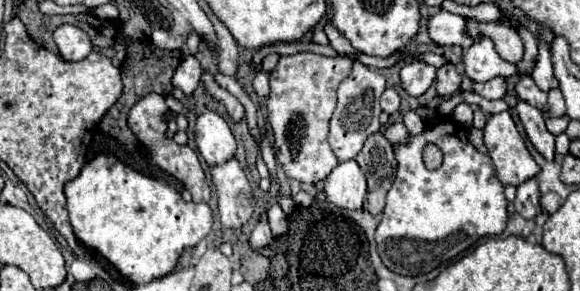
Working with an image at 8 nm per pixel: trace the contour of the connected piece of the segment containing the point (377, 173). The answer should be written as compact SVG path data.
M376 132L368 136L364 148L356 156L356 162L368 180L368 198L364 208L376 216L384 208L384 198L392 188L392 178L396 174L392 144L380 132Z

